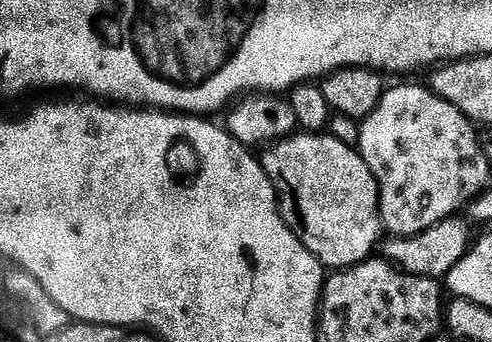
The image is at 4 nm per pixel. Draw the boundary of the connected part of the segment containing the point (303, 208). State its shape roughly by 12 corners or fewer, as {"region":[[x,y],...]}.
{"region":[[298,132],[259,161],[283,220],[336,272],[383,242],[356,146]]}

